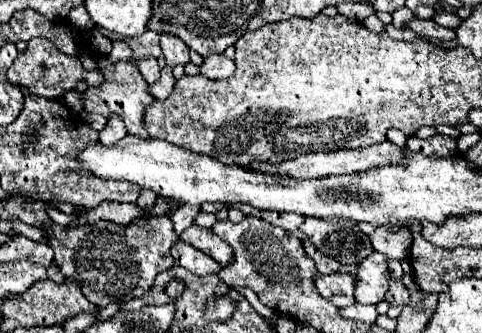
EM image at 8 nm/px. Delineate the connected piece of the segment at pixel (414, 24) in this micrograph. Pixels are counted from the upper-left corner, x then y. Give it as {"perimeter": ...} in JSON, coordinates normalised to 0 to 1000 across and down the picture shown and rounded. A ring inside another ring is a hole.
{"perimeter":[[[857,54],[853,66],[840,72],[840,84],[853,90],[853,96],[861,96],[865,108],[894,114],[894,120],[940,120],[940,114],[948,108],[944,90],[907,78],[898,60],[869,60],[869,54]]]}

